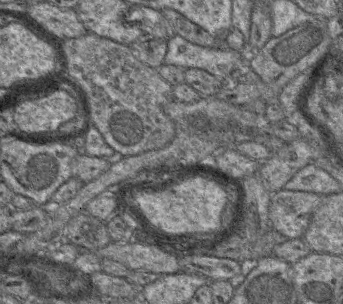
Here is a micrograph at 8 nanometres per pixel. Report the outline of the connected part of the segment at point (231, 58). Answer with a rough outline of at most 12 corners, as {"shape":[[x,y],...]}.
{"shape":[[176,34],[163,64],[202,69],[221,82],[249,65],[228,47],[203,47]]}

